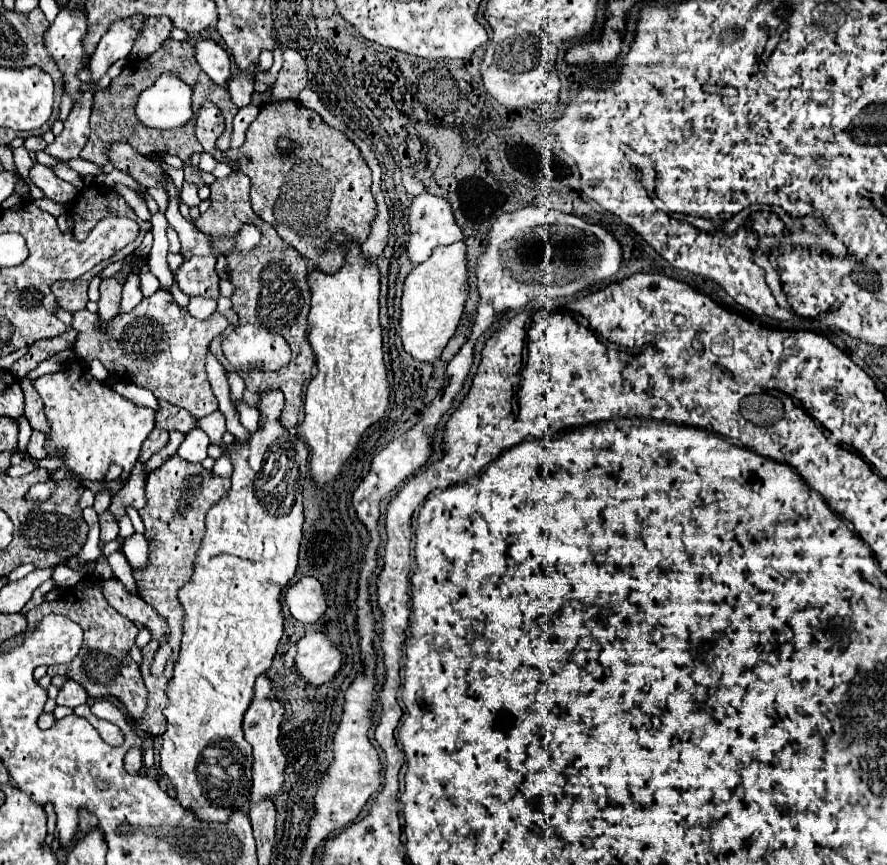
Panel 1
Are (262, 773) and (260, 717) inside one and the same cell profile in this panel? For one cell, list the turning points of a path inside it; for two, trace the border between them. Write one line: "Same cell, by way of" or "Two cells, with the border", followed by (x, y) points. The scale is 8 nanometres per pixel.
Same cell, by way of (265, 745)

